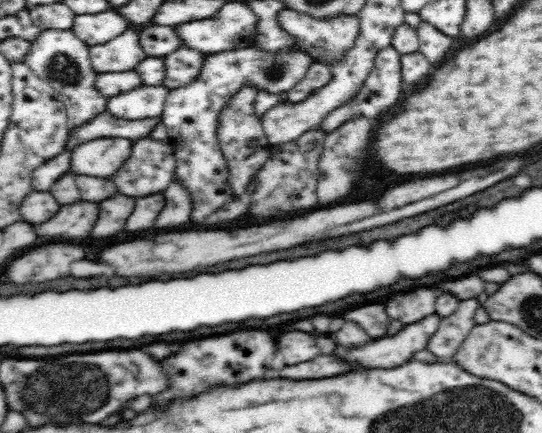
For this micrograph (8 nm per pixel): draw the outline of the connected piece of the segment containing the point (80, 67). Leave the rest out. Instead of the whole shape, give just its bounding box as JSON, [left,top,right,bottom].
[24,29,107,131]

